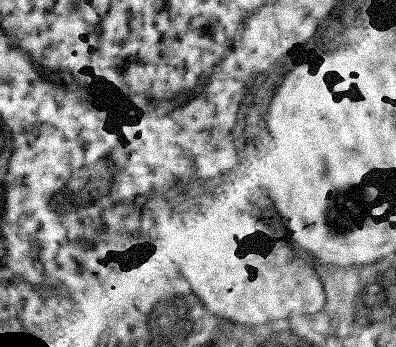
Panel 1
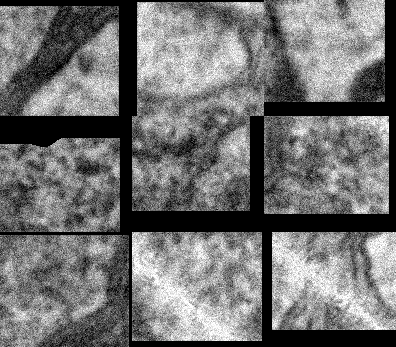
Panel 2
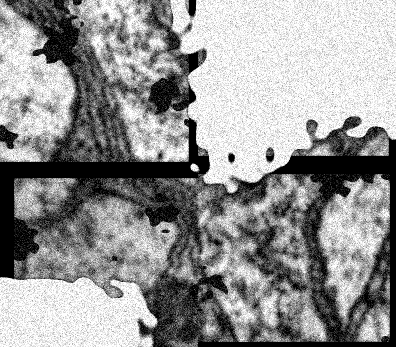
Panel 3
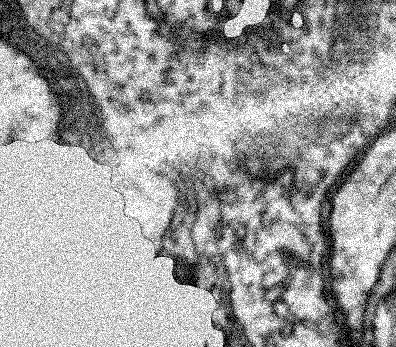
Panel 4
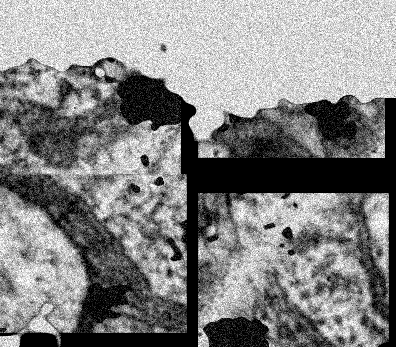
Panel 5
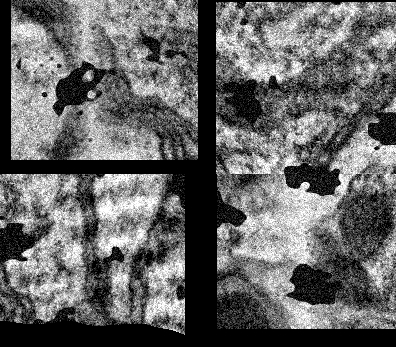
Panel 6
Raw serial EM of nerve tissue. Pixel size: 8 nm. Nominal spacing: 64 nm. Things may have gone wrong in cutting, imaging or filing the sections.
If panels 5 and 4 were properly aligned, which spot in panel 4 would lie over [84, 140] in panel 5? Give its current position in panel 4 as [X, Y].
[278, 149]

